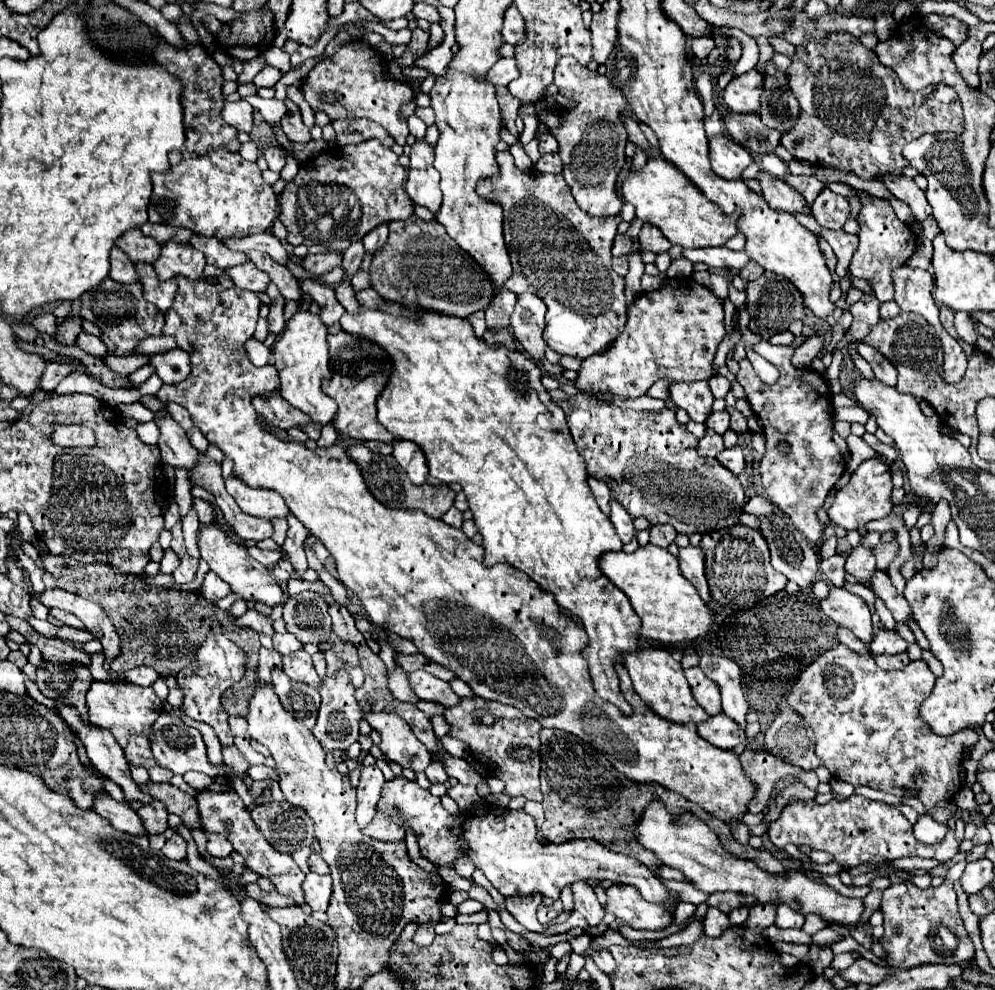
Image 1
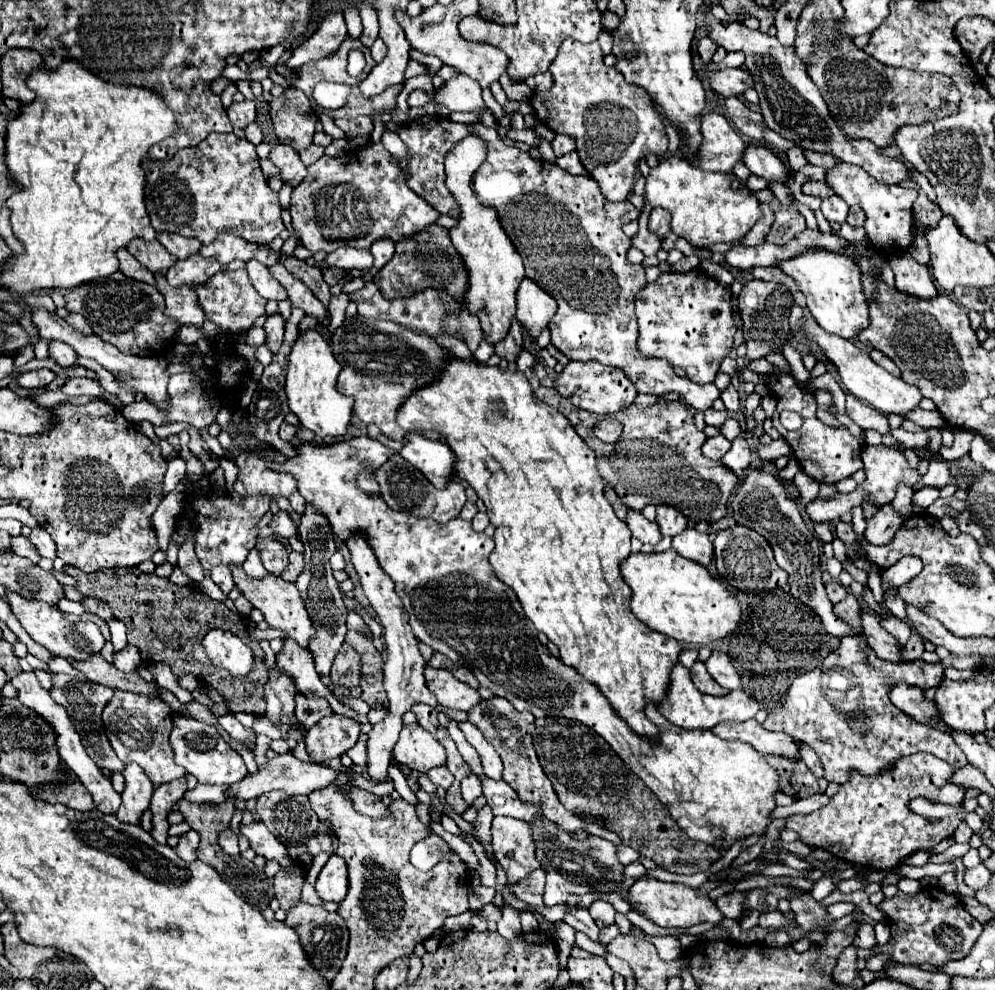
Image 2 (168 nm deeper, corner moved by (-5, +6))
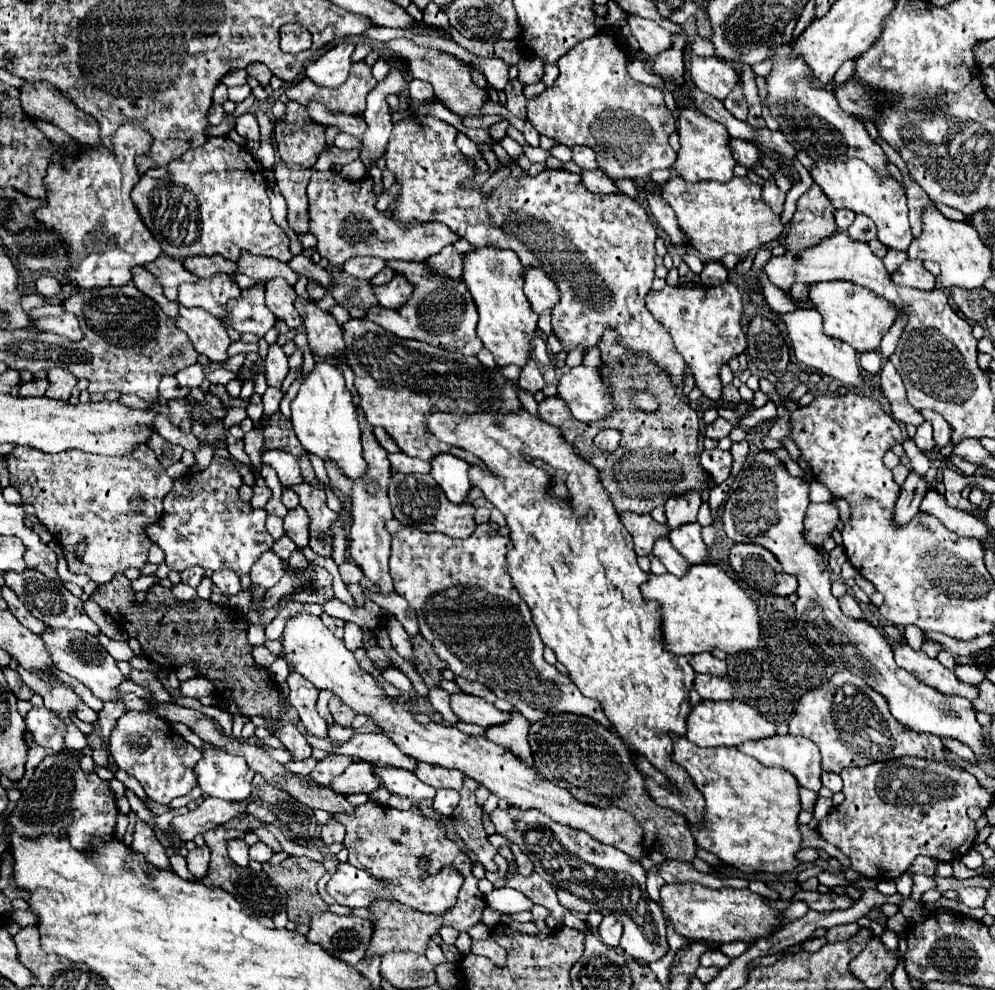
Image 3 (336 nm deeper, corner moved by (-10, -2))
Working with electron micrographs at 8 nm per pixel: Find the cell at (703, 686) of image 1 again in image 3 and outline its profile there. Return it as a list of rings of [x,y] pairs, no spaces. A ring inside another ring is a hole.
[[[697,674],[695,678],[695,690],[703,700],[731,700],[731,682],[727,676],[707,676]]]

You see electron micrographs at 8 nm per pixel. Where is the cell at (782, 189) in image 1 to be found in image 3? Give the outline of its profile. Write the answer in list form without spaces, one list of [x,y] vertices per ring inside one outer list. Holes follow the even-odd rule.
[[[731,138],[729,146],[731,146],[733,158],[737,160],[737,164],[741,164],[741,166],[745,166],[745,168],[751,168],[753,164],[759,162],[759,154],[761,154],[761,150],[759,150],[755,144]]]

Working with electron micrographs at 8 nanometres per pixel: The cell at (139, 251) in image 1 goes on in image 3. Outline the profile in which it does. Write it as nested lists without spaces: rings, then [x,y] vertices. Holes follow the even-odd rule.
[[[161,254],[155,262],[151,262],[151,266],[145,266],[145,268],[159,278],[163,292],[169,300],[177,300],[177,292],[183,282],[197,282],[199,280],[195,274],[185,270],[181,260],[167,258],[165,254]]]

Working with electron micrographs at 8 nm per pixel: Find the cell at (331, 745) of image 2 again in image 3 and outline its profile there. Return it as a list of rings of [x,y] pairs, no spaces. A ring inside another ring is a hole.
[[[333,754],[325,760],[321,760],[315,770],[311,772],[311,778],[315,780],[315,784],[319,788],[331,788],[331,782],[345,772],[345,768],[353,762],[351,756],[339,756],[339,754]]]

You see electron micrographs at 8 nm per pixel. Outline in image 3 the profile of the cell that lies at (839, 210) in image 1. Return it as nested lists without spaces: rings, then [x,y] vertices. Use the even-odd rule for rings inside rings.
[[[837,210],[835,212],[835,220],[837,220],[837,230],[839,232],[847,232],[851,222],[855,220],[855,214],[851,210]]]

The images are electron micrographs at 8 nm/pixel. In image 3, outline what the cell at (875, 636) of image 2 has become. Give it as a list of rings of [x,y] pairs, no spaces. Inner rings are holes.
[[[895,646],[895,662],[899,662],[901,668],[911,672],[915,678],[927,682],[929,686],[935,686],[941,694],[949,696],[963,696],[967,700],[977,698],[979,690],[973,684],[961,682],[953,670],[947,670],[937,660],[929,658],[925,652],[915,652],[909,646]]]

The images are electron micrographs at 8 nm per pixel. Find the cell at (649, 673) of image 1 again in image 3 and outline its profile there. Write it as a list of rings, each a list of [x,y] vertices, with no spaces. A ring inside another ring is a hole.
[[[703,700],[699,706],[693,706],[687,726],[687,738],[701,748],[719,748],[719,746],[737,748],[747,740],[763,740],[775,734],[777,734],[777,726],[773,722],[765,720],[757,710],[753,710],[751,706],[739,700],[727,700],[727,702]]]

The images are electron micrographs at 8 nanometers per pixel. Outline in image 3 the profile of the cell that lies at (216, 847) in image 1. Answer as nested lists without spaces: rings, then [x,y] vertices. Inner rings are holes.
[[[235,838],[227,842],[227,852],[229,858],[237,864],[237,866],[247,866],[249,864],[249,846],[245,844],[245,840]]]

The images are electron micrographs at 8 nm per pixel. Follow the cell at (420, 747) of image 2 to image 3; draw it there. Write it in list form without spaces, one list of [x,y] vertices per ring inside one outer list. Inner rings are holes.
[[[425,762],[417,764],[415,776],[421,782],[433,786],[435,790],[439,790],[439,788],[461,790],[461,786],[463,786],[463,774],[459,774],[459,770],[447,770],[441,766],[427,766]]]

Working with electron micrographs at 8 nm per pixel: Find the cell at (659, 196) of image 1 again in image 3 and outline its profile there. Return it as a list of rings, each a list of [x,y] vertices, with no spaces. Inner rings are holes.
[[[671,178],[661,196],[673,208],[681,230],[691,238],[691,246],[703,260],[721,260],[725,254],[745,256],[749,250],[775,240],[783,232],[781,216],[775,214],[761,198],[761,186],[745,178],[731,178],[729,182],[699,182],[689,184],[681,178]]]

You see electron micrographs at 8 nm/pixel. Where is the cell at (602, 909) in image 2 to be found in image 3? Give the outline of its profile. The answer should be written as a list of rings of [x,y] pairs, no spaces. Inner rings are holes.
[[[605,916],[603,922],[599,924],[599,936],[611,948],[619,948],[621,932],[623,932],[623,924],[615,916]]]

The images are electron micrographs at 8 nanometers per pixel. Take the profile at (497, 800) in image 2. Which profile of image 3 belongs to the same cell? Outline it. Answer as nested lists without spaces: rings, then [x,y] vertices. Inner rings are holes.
[[[497,808],[491,814],[491,822],[495,824],[497,834],[517,844],[529,856],[535,872],[553,884],[553,890],[565,908],[577,912],[597,910],[603,916],[613,914],[619,918],[627,930],[621,948],[629,958],[645,960],[651,964],[669,952],[665,918],[657,902],[653,902],[645,890],[645,870],[641,864],[631,862],[619,848],[601,844],[583,830],[551,822],[551,818],[543,818],[543,814],[537,810]]]

